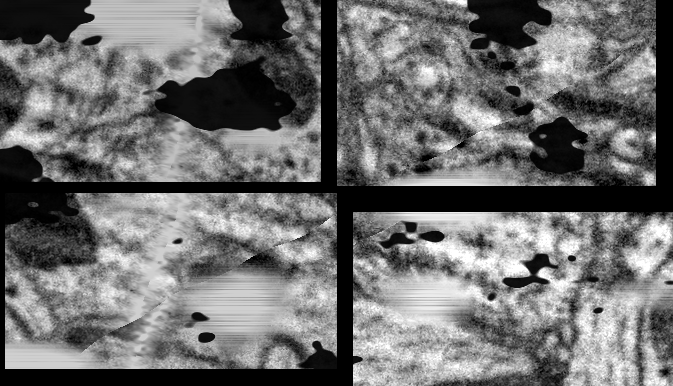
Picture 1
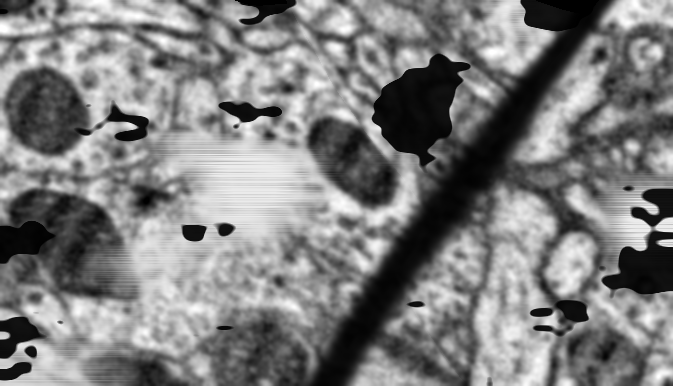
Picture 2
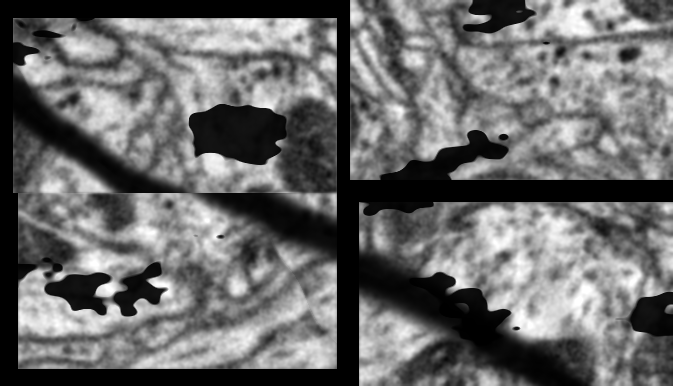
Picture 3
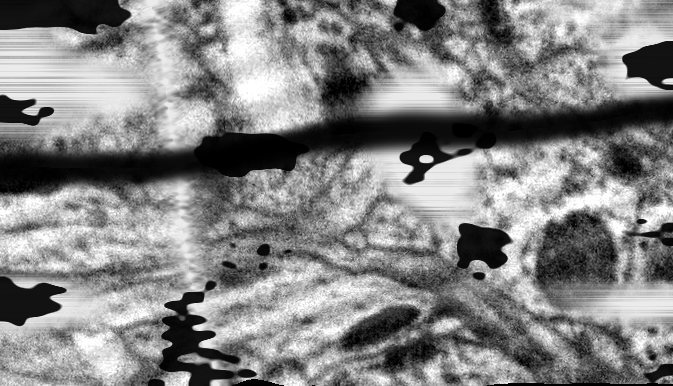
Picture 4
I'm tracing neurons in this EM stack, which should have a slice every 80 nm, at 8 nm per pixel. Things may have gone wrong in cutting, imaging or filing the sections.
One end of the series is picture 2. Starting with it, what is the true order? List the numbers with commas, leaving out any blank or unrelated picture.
2, 1, 3, 4

